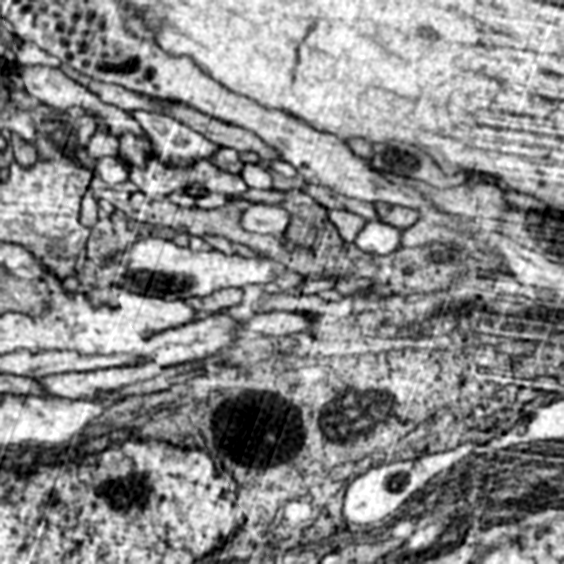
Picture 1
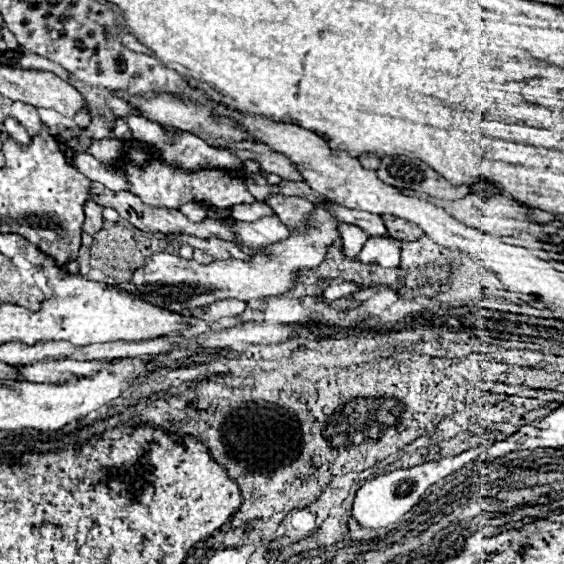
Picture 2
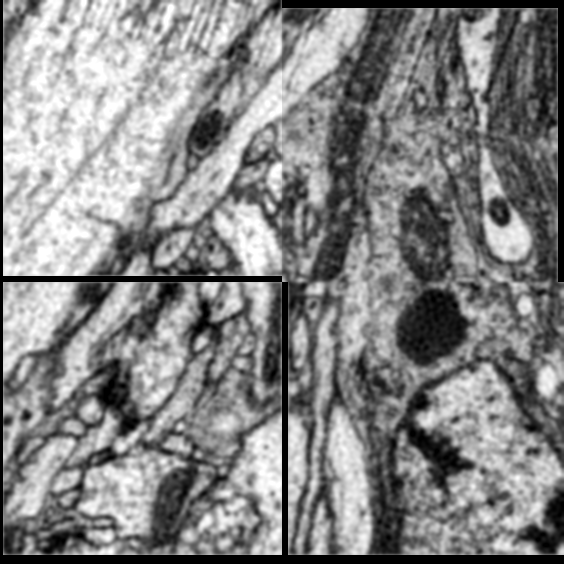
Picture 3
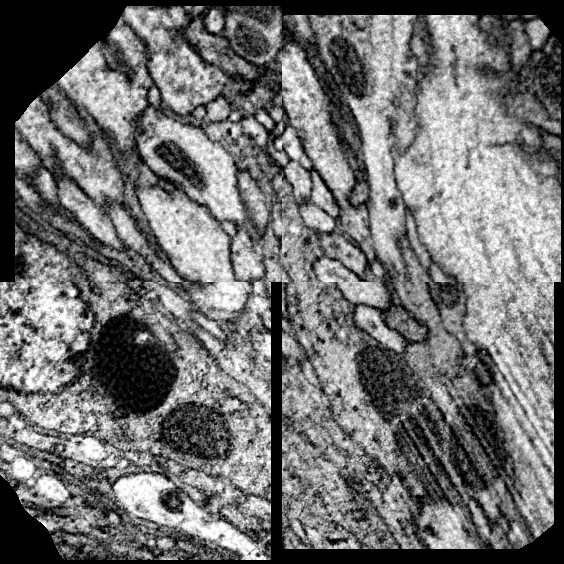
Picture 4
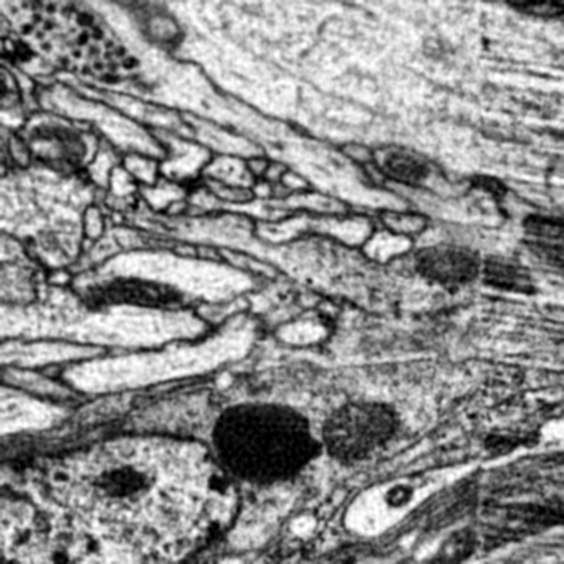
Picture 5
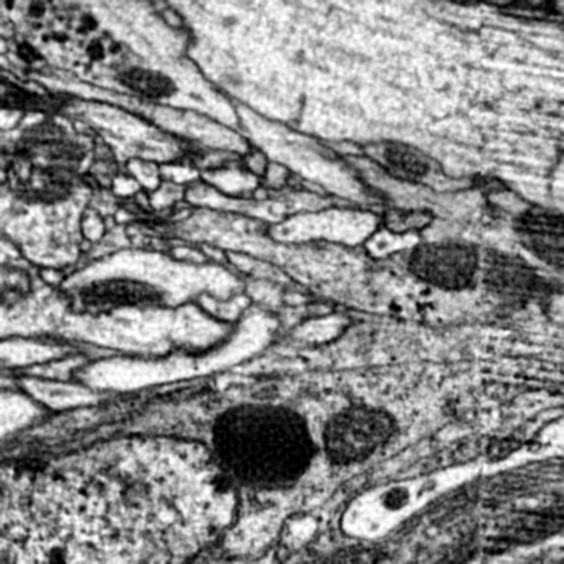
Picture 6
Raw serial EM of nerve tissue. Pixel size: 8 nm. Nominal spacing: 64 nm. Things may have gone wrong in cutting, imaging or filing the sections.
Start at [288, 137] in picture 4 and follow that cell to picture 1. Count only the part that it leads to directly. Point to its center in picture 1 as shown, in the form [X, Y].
[176, 146]

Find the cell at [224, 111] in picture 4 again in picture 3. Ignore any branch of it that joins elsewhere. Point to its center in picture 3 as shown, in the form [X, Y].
[176, 443]

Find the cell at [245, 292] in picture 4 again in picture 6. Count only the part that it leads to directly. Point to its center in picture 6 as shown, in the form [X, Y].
[257, 330]

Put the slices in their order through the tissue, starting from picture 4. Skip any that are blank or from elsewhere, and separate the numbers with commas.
4, 6, 5, 1, 2, 3

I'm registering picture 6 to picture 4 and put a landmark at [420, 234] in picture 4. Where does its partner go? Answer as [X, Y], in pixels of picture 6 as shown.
[324, 133]

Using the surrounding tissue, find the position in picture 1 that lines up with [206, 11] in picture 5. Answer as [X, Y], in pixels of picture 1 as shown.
[201, 1]

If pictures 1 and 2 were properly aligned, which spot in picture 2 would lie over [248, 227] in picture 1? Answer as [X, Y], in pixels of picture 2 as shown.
[253, 237]

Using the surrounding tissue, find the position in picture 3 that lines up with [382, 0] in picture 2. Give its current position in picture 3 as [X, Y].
[31, 116]

